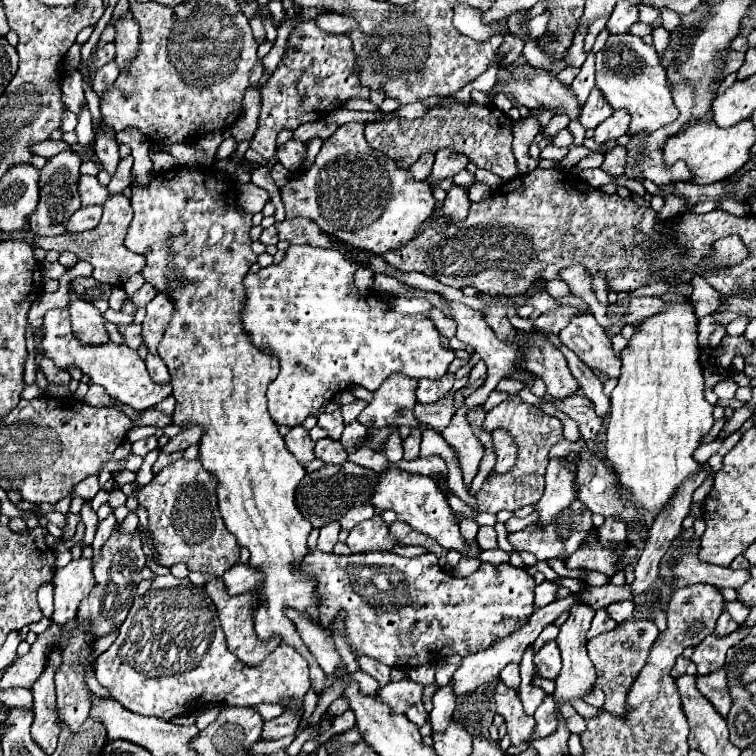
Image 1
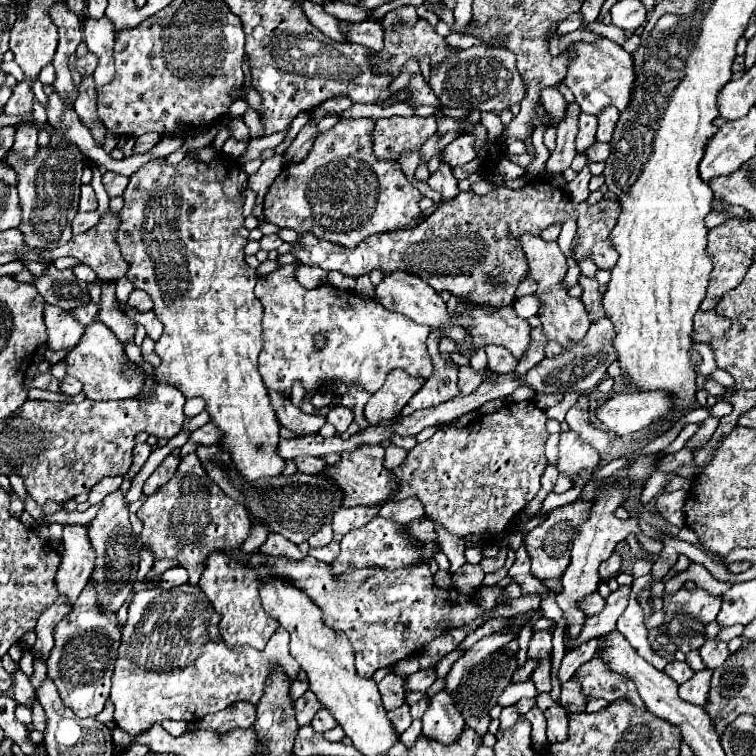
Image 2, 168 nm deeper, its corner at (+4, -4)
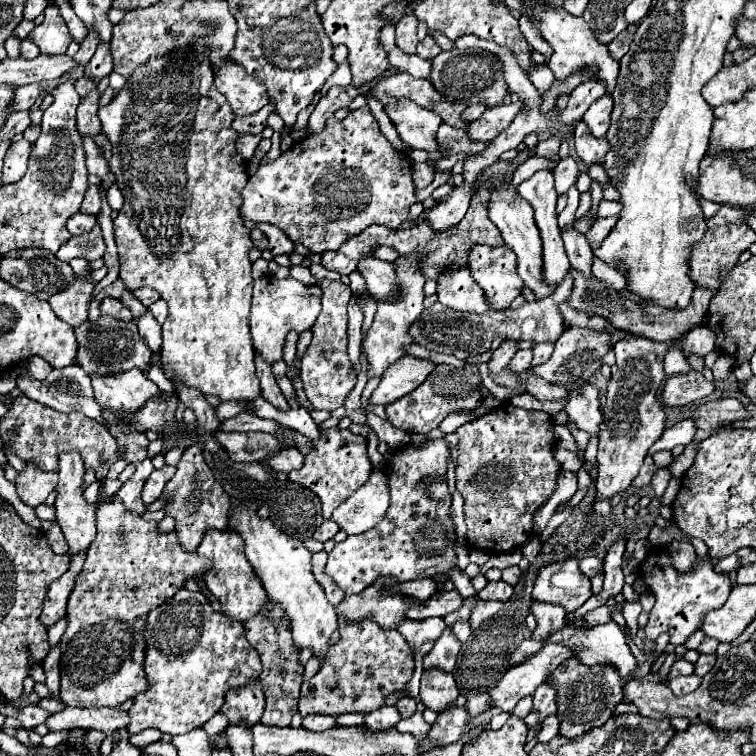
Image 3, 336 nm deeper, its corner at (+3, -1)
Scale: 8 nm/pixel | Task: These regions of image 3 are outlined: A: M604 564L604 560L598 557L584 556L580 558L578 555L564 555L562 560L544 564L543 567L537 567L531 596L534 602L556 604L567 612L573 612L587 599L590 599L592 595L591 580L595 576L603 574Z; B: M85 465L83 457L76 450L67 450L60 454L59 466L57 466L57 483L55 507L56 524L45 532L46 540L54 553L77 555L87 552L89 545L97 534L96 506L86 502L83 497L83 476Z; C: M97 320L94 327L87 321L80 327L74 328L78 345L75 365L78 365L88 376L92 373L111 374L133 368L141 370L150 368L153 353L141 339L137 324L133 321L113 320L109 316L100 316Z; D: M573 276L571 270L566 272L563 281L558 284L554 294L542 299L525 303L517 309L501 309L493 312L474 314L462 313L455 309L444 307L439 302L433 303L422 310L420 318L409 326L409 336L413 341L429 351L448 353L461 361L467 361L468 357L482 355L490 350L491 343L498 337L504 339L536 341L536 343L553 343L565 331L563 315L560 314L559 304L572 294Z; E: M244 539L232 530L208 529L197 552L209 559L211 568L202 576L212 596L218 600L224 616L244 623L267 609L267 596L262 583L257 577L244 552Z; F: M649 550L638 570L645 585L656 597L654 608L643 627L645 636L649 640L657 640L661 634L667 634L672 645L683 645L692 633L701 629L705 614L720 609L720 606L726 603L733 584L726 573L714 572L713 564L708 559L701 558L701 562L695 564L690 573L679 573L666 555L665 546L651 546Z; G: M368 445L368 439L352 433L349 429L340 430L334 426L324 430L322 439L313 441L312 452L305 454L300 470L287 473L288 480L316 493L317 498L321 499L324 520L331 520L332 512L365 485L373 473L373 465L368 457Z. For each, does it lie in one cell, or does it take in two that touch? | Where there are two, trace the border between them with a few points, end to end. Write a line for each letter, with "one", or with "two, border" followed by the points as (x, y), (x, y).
A: two, border (580, 558), (578, 560), (579, 568), (590, 580)
B: two, border (56, 521), (67, 542), (67, 553)
C: one
D: one
E: one
F: one
G: one

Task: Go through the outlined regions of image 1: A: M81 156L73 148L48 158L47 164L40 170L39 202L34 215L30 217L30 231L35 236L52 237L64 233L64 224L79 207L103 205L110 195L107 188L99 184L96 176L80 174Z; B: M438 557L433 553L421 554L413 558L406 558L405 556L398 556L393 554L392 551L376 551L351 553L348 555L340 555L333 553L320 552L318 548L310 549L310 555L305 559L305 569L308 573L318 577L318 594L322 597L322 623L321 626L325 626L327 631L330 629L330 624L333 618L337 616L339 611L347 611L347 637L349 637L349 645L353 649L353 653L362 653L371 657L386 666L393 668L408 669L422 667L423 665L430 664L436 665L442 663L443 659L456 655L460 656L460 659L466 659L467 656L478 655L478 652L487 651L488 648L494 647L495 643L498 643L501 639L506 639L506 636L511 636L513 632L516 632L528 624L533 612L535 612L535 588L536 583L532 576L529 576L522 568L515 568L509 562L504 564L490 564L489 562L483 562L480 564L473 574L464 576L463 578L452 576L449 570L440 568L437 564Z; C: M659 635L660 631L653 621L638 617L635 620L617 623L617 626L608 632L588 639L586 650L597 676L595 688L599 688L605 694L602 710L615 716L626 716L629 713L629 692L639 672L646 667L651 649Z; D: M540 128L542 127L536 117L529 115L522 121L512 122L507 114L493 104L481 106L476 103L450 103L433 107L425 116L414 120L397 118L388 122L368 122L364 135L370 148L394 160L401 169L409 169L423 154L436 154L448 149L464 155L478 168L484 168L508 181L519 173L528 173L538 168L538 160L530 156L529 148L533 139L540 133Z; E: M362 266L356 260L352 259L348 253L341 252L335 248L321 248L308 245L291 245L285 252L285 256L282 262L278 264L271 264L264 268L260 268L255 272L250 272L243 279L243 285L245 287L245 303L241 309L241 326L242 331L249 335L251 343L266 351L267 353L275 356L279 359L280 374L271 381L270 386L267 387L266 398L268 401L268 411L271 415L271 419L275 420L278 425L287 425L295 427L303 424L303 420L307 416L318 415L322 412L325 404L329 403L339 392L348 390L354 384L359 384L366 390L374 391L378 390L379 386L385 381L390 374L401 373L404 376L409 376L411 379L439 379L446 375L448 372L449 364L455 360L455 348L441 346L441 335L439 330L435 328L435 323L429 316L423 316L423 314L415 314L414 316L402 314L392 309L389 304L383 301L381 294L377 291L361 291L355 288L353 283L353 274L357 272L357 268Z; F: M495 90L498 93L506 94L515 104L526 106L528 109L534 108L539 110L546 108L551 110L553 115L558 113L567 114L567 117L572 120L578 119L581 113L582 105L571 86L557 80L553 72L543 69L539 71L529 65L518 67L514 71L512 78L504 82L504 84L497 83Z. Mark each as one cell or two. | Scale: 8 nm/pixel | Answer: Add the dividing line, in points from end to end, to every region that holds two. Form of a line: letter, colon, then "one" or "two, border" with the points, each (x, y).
A: two, border (80, 174), (76, 185), (81, 206)
B: one
C: one
D: two, border (514, 122), (512, 126), (513, 138), (511, 149), (520, 172)
E: one
F: one

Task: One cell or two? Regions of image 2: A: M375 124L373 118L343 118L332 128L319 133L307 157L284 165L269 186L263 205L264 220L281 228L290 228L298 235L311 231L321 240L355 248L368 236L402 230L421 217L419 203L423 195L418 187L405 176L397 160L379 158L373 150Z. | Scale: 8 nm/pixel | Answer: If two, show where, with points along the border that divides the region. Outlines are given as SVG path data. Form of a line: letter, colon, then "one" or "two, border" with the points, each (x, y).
A: one

